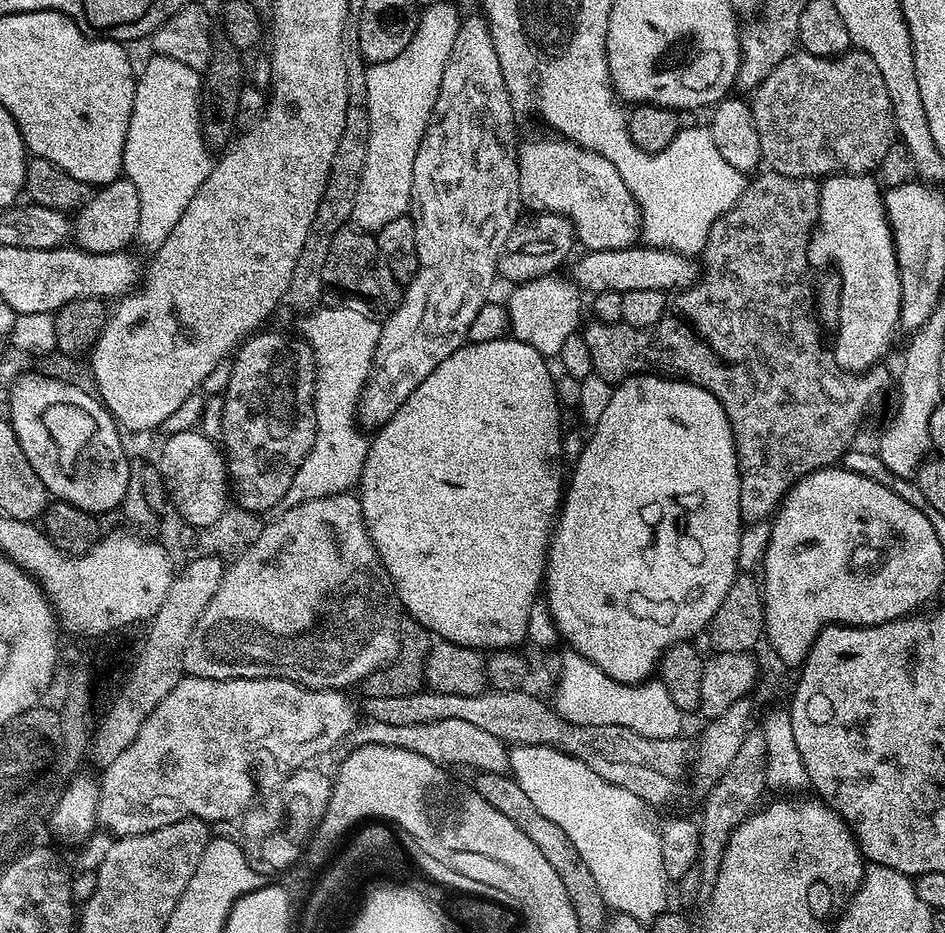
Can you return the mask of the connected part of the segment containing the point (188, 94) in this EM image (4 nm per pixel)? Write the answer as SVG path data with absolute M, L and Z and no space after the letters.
M153 55L151 59L144 69L139 69L136 78L123 171L127 180L138 186L140 221L135 243L147 250L158 249L166 242L178 218L182 218L186 206L190 206L190 198L194 198L198 186L206 182L214 163L213 153L204 143L200 129L201 73L165 56Z

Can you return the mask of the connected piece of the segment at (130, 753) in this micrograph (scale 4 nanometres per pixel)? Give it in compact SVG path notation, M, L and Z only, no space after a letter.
M183 675L178 682L178 686L174 686L174 690L170 690L170 694L166 694L166 698L162 698L162 702L158 702L158 706L154 706L154 714L150 714L150 718L146 718L146 722L142 722L142 730L138 730L138 738L131 742L130 746L126 747L126 750L119 755L114 762L111 762L108 767L105 767L103 771L99 773L98 783L100 785L100 801L98 802L98 820L101 825L104 824L113 833L113 837L119 838L122 836L133 836L134 834L146 834L150 830L158 830L162 826L170 826L174 822L184 820L188 816L194 816L197 820L203 820L205 822L213 822L212 820L233 820L233 822L239 821L243 817L244 813L249 808L253 807L257 803L256 795L259 794L263 788L267 790L275 790L279 788L282 782L286 782L286 778L290 778L290 774L294 774L300 768L311 765L319 756L327 754L331 748L340 748L344 743L344 736L350 734L356 729L358 723L358 708L352 705L352 700L343 691L337 690L331 692L330 690L314 690L313 688L303 688L300 684L295 684L293 680L279 680L278 678L266 678L265 680L215 680L214 678L198 678L197 676Z

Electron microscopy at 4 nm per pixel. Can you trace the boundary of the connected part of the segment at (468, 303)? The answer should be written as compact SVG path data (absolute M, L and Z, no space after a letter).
M476 14L476 16L465 15L461 19L460 29L454 38L454 48L450 50L446 70L442 70L442 86L438 86L438 102L434 102L432 117L426 126L426 134L418 146L418 154L414 154L410 215L412 221L416 224L416 237L418 238L418 274L414 274L414 278L403 289L398 307L380 324L380 337L378 338L378 346L374 350L372 369L356 407L356 419L361 429L375 430L386 422L390 422L390 418L394 418L398 406L402 406L402 402L406 402L406 398L410 398L410 394L414 394L414 390L418 390L418 386L422 386L422 382L426 382L426 378L430 378L430 374L434 374L437 366L446 362L446 358L450 358L450 354L454 354L454 350L464 347L471 323L474 322L474 318L477 318L478 312L482 310L484 304L490 300L488 291L491 290L492 283L498 280L500 255L506 246L506 238L510 238L514 226L519 224L522 219L520 161L518 159L518 144L516 148L515 115L517 116L517 113L514 111L510 94L506 90L506 82L502 78L502 66L498 66L498 54L494 50L494 44L490 38L488 22L480 14Z

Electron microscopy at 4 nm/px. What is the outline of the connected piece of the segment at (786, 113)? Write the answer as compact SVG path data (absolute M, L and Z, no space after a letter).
M803 50L793 51L766 79L751 93L750 103L754 114L754 126L758 130L758 142L763 163L771 171L778 174L786 174L795 180L811 180L835 176L841 172L849 172L855 176L875 173L875 168L888 156L892 148L892 140L897 139L896 123L894 122L894 110L890 102L890 94L886 94L886 82L882 82L882 73L878 71L878 65L870 54L859 50L849 50L840 56L815 56Z

